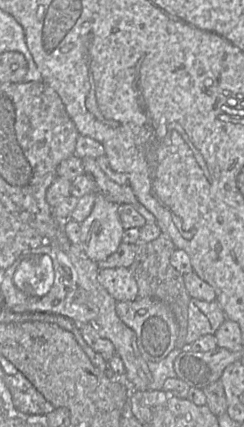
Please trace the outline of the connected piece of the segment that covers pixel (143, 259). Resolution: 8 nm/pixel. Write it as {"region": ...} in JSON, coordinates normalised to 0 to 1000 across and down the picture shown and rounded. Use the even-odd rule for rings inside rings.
{"region":[[[668,546],[611,567],[566,567],[553,607],[529,630],[561,660],[566,698],[643,700],[705,728],[730,759],[717,813],[750,822],[766,808],[758,794],[770,773],[770,714],[787,696],[758,674],[750,644],[697,614],[713,585],[709,567]]]}

